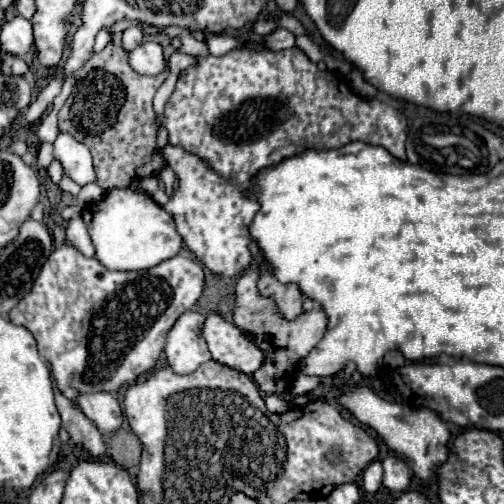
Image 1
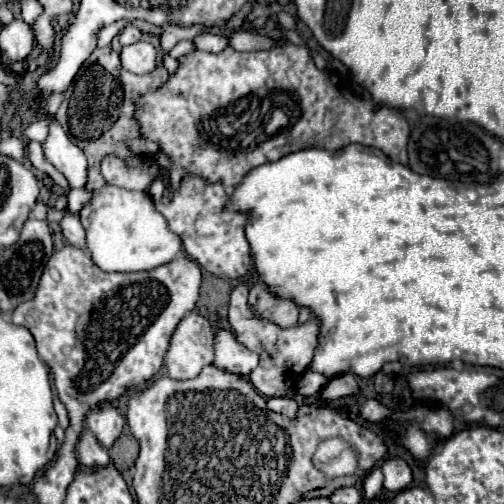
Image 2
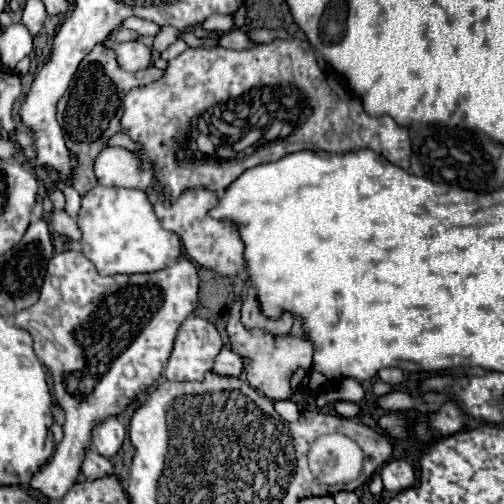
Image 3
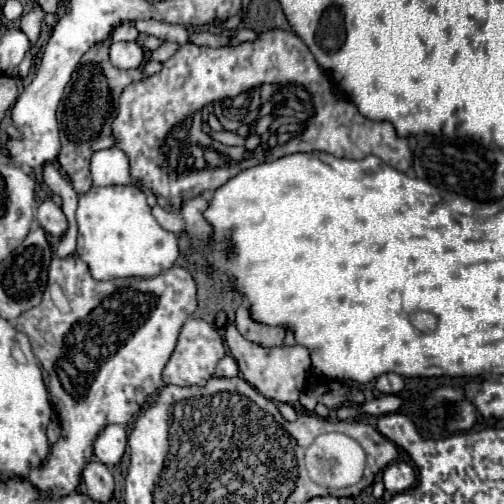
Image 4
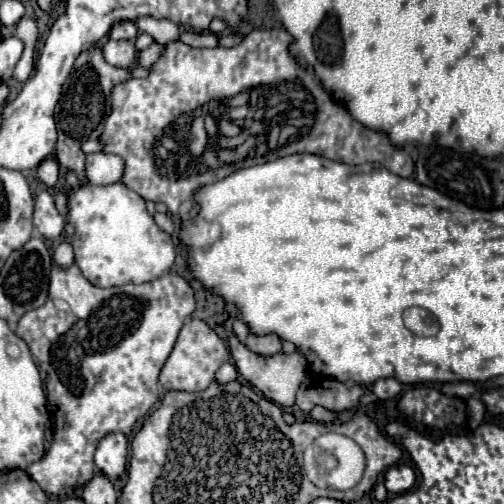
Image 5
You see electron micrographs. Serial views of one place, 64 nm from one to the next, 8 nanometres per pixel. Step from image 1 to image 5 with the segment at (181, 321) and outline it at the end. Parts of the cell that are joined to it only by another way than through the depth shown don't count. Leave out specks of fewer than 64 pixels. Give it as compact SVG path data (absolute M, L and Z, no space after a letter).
M188 318L178 334L172 354L168 356L168 360L160 372L160 382L166 390L200 392L200 390L208 388L208 384L214 380L214 374L220 368L220 364L224 364L228 360L230 360L230 354L228 354L224 342L220 340L220 336L206 322Z

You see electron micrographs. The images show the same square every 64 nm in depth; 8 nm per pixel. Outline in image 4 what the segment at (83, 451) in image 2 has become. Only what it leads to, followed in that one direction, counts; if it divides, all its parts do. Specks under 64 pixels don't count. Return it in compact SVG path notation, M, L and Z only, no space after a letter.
M90 460L84 468L84 490L88 492L88 496L92 496L94 500L110 500L114 494L114 478L112 472L106 464L102 464L100 460Z

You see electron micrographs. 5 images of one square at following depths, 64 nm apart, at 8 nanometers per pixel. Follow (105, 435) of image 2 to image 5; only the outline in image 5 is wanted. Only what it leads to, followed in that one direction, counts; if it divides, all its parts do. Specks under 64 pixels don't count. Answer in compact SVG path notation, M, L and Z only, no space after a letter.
M110 432L104 436L96 448L94 464L96 468L104 468L112 480L116 480L124 468L126 468L126 456L128 456L128 440L122 432Z

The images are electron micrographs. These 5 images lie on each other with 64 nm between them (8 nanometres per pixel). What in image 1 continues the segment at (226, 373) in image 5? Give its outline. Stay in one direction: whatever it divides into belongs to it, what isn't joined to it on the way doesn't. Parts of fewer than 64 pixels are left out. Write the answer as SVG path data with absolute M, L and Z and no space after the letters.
M220 314L206 316L202 334L214 360L244 374L254 374L264 362L264 352L238 326L226 322Z

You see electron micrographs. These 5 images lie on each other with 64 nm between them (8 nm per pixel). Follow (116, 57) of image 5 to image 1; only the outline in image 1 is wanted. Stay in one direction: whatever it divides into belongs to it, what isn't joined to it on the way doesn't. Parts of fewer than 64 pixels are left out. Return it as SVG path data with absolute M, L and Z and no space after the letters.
M144 42L140 48L130 52L130 66L138 74L156 76L168 68L168 62L164 58L164 48L158 42Z

